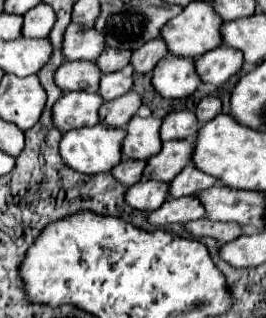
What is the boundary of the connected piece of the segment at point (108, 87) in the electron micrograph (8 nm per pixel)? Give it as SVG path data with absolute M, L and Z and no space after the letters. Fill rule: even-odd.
M118 71L118 73L110 73L110 75L102 75L98 95L104 101L110 101L110 99L116 99L116 97L122 97L124 93L128 93L130 87L132 87L132 77L126 77L124 73Z

